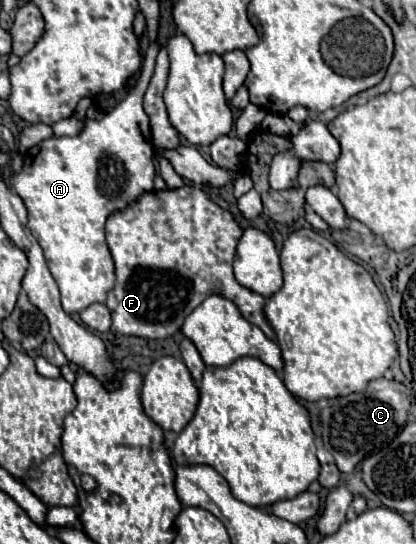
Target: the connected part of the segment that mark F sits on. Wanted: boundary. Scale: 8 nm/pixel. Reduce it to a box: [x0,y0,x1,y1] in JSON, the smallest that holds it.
[105,186,275,340]

